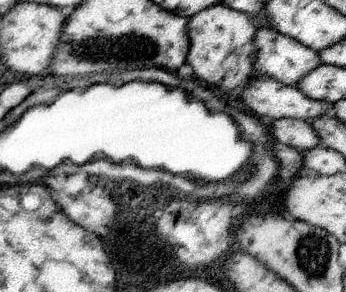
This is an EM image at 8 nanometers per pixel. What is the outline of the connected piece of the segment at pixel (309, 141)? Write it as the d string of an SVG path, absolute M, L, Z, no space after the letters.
M278 118L266 122L273 142L293 147L300 153L320 145L320 136L308 121L296 118Z

